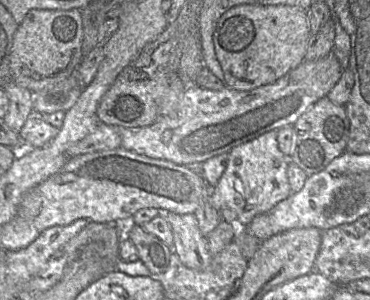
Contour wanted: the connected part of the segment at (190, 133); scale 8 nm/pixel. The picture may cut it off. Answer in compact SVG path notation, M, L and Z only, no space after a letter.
M329 54L315 61L303 61L276 82L250 91L230 87L214 91L189 84L175 117L159 115L150 126L118 127L126 150L149 158L168 160L187 167L201 164L261 135L295 122L316 102L325 98L340 80L344 68L338 58Z

